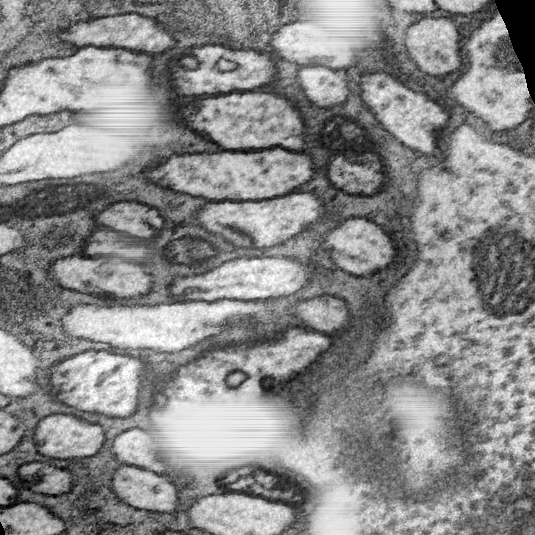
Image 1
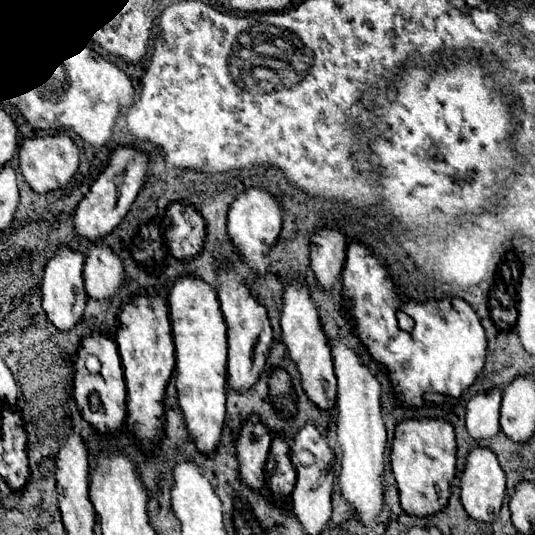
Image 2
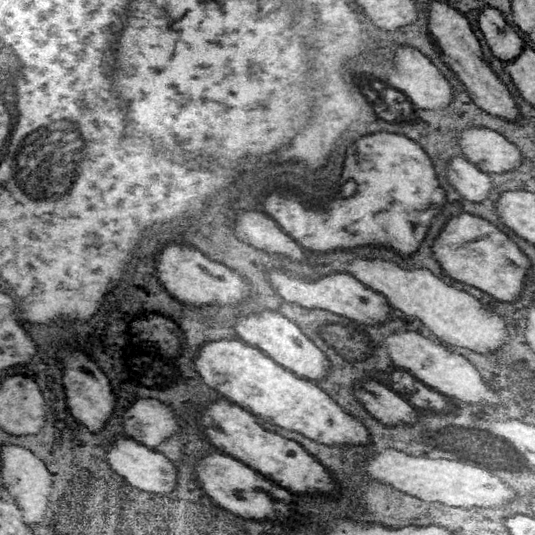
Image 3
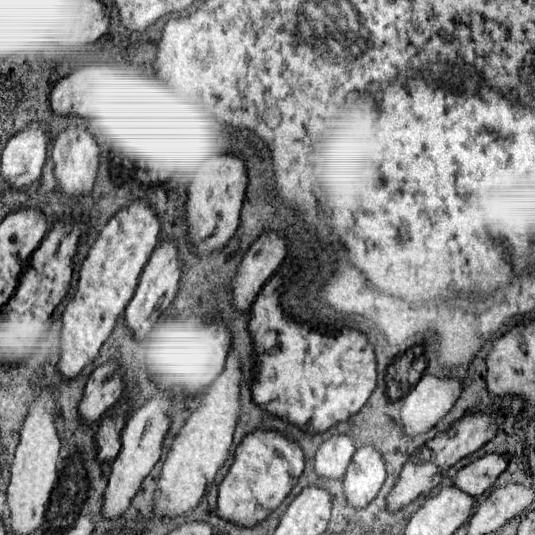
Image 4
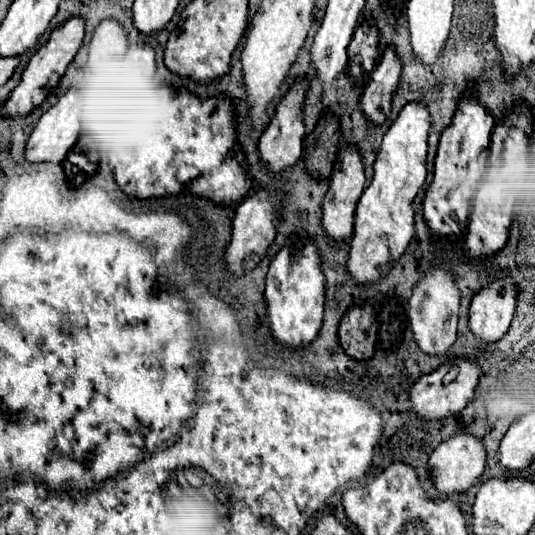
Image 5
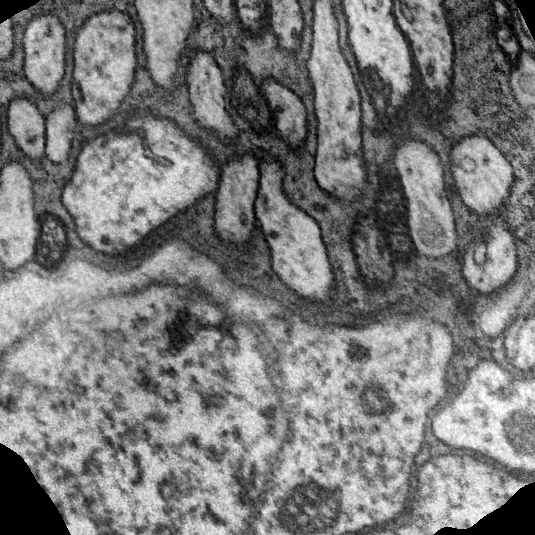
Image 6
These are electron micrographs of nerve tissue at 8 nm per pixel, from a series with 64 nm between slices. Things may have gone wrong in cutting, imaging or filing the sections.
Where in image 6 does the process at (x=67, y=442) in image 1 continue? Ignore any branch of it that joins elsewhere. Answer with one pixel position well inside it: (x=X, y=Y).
(x=43, y=42)

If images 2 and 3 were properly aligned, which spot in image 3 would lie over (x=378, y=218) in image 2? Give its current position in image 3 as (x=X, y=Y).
(x=242, y=156)

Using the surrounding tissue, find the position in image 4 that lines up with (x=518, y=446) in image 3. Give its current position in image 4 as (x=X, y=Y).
(x=77, y=516)

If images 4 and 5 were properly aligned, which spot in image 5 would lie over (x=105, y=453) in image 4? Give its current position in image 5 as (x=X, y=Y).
(x=361, y=45)

